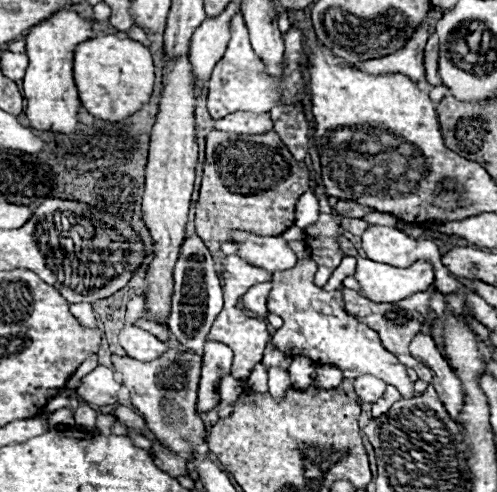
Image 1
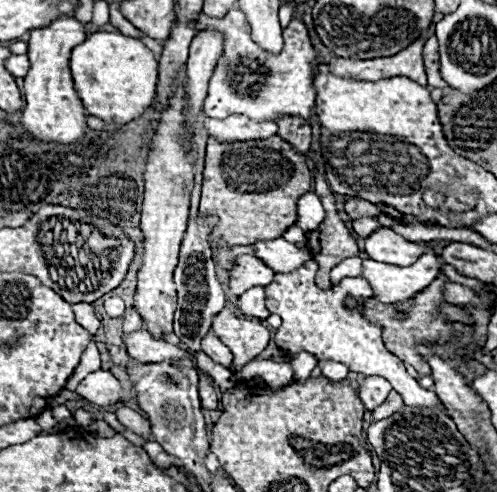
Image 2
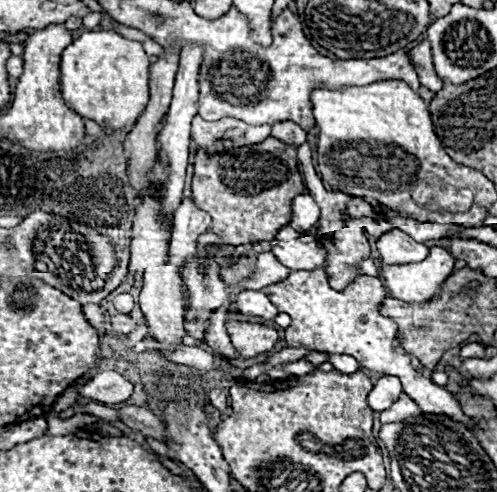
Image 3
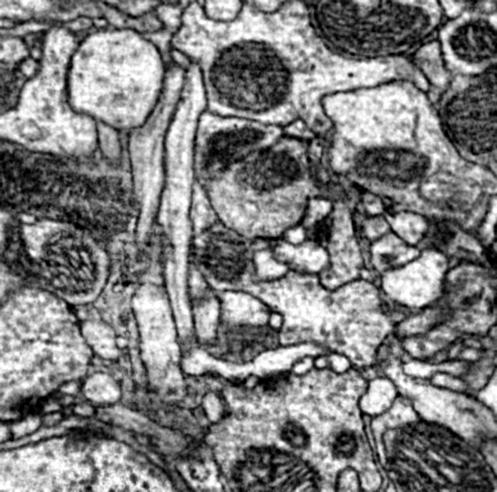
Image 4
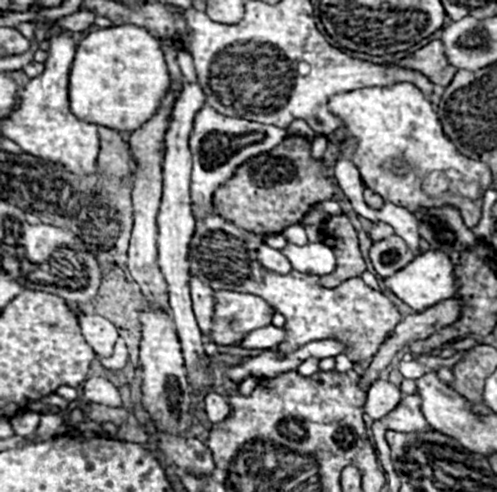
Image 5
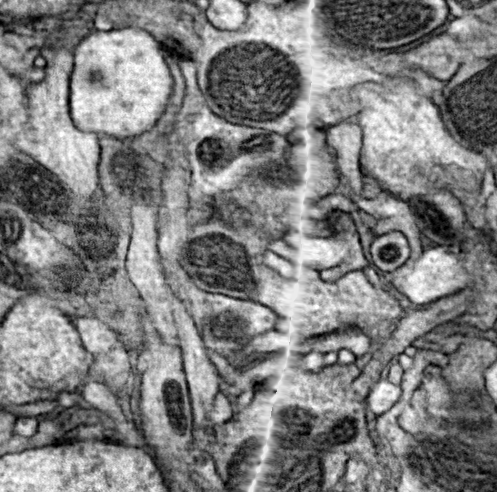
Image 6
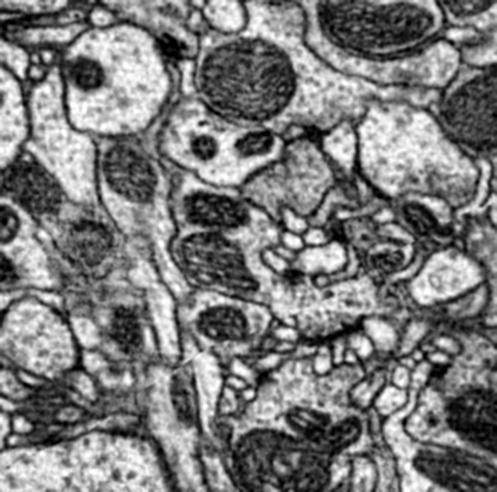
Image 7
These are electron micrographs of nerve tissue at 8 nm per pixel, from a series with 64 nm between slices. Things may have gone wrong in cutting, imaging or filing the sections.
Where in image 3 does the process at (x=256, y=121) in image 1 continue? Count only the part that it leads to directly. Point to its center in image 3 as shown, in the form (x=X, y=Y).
(x=217, y=137)

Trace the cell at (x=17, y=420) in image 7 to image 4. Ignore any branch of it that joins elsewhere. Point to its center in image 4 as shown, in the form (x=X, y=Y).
(x=20, y=429)

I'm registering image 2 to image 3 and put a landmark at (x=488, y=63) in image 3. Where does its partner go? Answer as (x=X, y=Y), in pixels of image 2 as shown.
(x=496, y=62)

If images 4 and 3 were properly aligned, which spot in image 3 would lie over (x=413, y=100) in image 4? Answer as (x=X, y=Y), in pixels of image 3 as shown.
(x=404, y=101)

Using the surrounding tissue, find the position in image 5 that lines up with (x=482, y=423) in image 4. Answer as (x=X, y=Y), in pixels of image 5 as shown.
(x=482, y=423)

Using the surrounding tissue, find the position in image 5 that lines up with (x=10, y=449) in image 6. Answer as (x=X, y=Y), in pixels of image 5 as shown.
(x=11, y=444)

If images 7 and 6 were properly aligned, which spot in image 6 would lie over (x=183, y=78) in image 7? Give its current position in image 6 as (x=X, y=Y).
(x=187, y=80)

